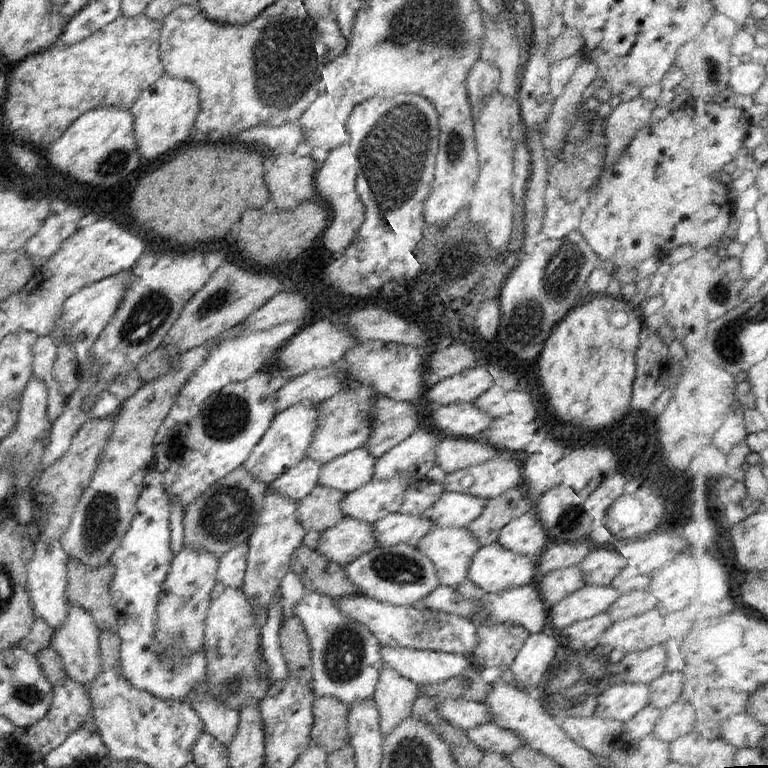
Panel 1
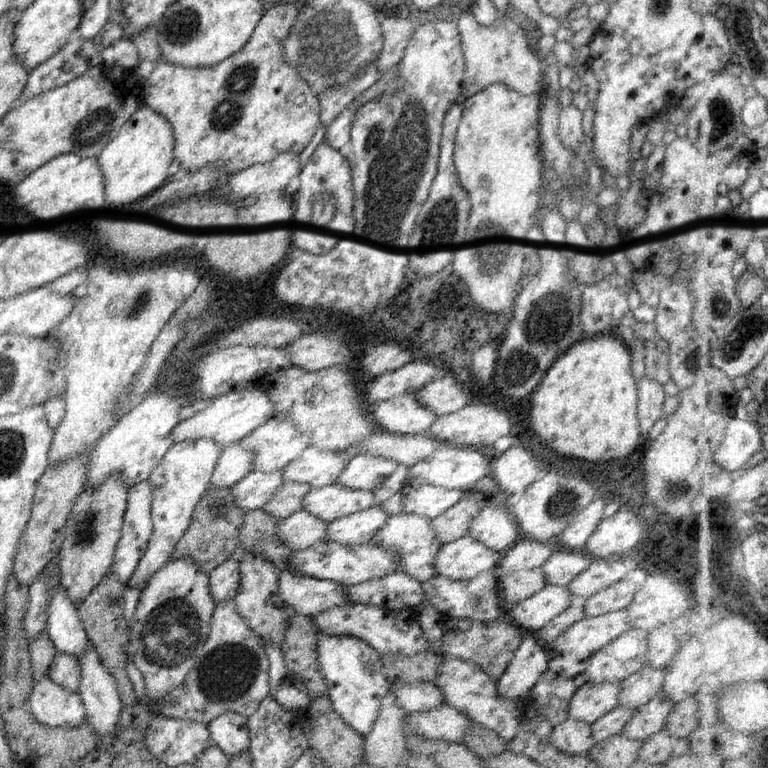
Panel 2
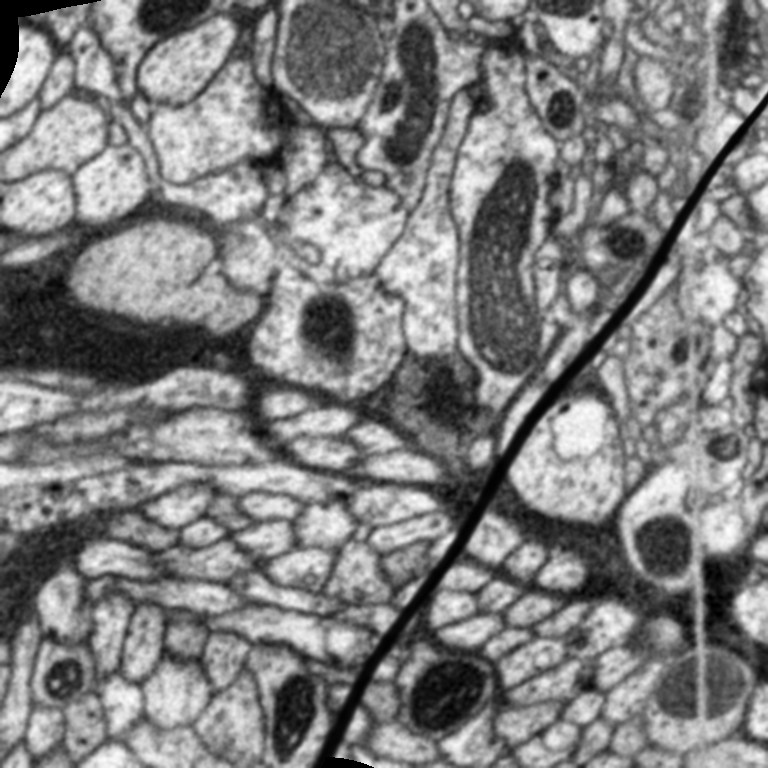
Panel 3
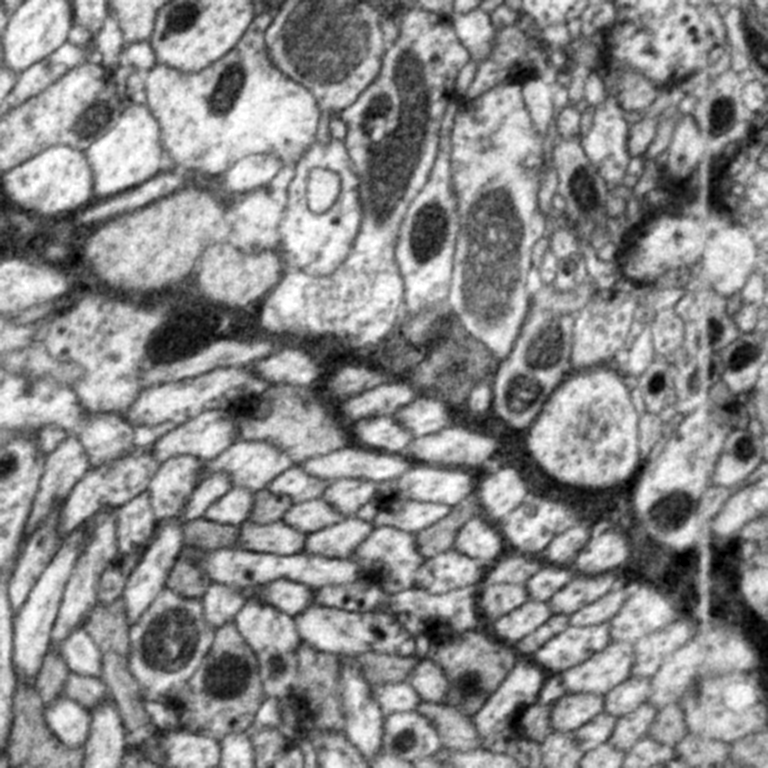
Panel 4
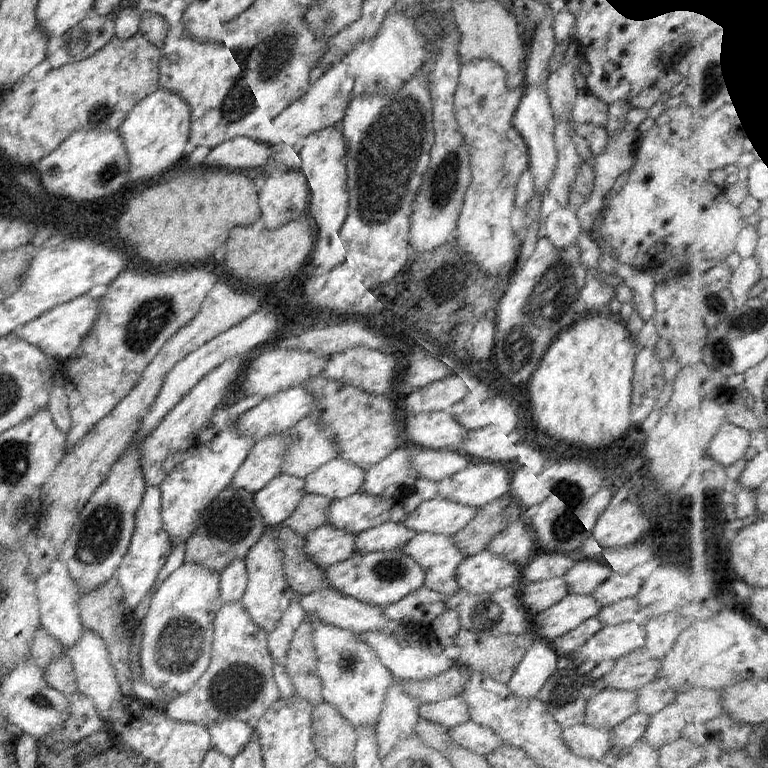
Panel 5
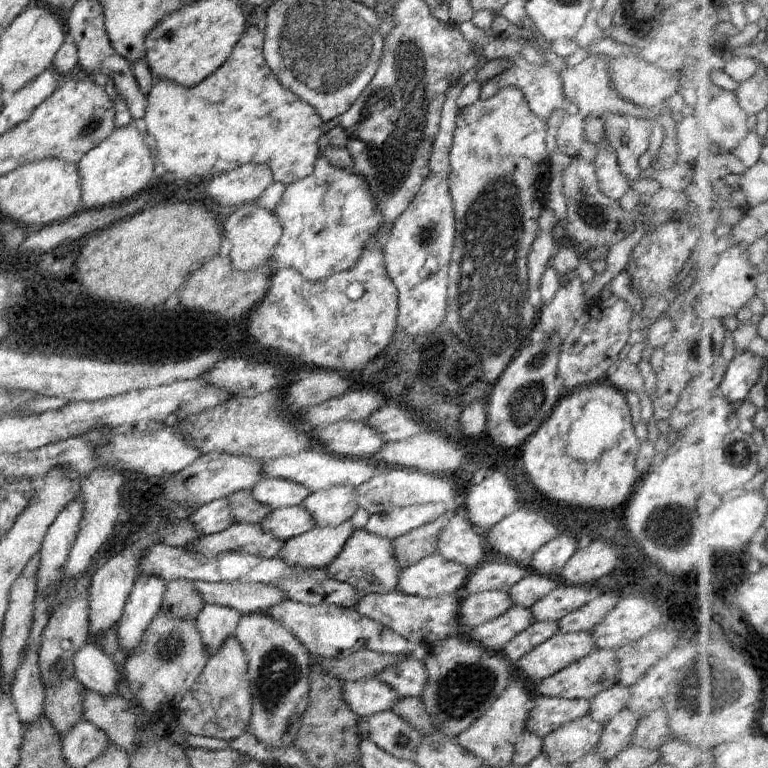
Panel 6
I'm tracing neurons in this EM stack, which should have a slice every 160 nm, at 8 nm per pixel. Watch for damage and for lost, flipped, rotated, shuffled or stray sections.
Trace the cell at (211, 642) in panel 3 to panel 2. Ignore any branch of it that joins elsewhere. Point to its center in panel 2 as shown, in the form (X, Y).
(225, 580)

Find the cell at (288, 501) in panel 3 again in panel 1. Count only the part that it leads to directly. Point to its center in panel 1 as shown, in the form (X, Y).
(348, 472)

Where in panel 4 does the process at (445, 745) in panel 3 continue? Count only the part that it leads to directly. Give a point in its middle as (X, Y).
(499, 723)

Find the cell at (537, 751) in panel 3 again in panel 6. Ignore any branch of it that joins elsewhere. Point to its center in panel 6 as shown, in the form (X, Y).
(574, 740)

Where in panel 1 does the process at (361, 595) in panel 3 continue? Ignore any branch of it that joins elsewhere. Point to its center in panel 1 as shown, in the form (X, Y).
(452, 549)

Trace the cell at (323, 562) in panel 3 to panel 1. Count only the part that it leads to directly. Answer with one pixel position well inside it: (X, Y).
(396, 529)

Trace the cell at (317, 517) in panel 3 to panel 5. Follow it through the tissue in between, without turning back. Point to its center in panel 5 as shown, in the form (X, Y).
(385, 480)

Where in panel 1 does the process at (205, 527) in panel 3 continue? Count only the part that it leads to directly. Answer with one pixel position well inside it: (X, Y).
(296, 484)

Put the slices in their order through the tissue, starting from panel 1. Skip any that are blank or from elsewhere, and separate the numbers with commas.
1, 5, 2, 4, 6, 3

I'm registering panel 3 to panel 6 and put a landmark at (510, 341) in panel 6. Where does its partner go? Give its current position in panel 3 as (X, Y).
(523, 349)

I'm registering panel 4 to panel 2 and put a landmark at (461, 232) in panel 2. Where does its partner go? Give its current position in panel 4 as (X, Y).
(461, 218)

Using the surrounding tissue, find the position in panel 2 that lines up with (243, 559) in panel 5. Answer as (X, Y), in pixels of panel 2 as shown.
(236, 542)

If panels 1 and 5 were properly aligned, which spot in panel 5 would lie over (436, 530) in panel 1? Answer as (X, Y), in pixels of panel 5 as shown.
(438, 532)

